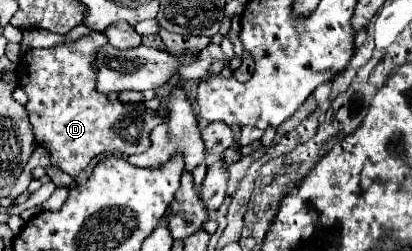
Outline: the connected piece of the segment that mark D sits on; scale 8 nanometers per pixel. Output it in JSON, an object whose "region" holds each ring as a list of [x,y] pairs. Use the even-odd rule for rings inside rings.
{"region":[[[92,34],[72,44],[58,44],[48,50],[30,50],[26,60],[16,70],[20,88],[28,94],[26,112],[34,128],[34,136],[40,146],[50,152],[52,166],[76,178],[92,158],[102,152],[140,154],[148,148],[148,134],[164,118],[144,106],[124,106],[118,100],[110,102],[94,88],[92,54],[104,46],[108,38],[104,34]],[[130,118],[130,126],[126,124]]]}

